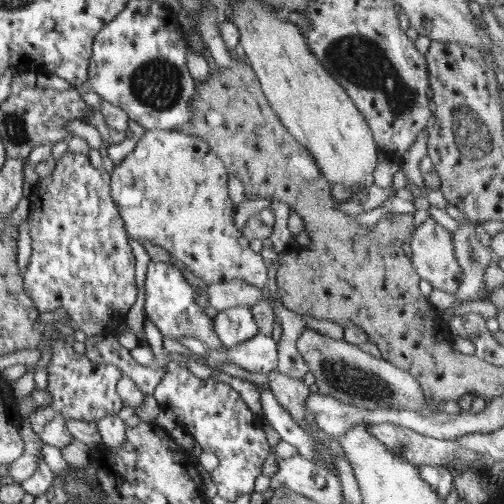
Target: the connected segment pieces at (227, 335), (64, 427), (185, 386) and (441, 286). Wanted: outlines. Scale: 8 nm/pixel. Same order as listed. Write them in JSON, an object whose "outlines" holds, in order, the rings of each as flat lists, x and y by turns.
{"outlines":[[[248,305,232,307,218,313,214,318,214,328,220,343,228,348,260,333]],[[60,335,59,340,53,346,52,357,46,370,48,380,46,391,51,394,52,402,48,405,38,406,36,412,29,419,30,426,40,443,50,444,50,446,56,446,59,449,64,448,70,444,70,441,76,440,76,432,72,432,72,428,68,428,68,420,97,422,108,415,123,413,123,401,118,393,118,384,120,378,123,378,123,372,118,366,104,363,96,364,91,357,76,352,71,344,68,344]],[[179,360,169,361,166,368,158,386,154,388,154,398,162,410,172,410,176,414,178,425,201,445,202,450,212,452,219,458,219,465,211,473,212,480,218,489,217,494,232,503,242,494,252,494,254,482,262,474,262,464,270,456,270,444,264,438,264,428,260,418,254,416,254,412,242,402,240,394,237,391,234,392,227,383,213,381,211,378,201,380,186,366,182,366]],[[427,218,414,231,410,250,412,250,410,260,420,279,429,282,433,289,444,290,444,292,454,295,458,292,458,288,464,280,464,273,462,273,462,267,456,259,452,234,445,227,442,227,434,218]]]}

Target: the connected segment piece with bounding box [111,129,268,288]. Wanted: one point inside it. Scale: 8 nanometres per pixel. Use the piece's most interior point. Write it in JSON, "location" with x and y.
{"location":[171,190]}

